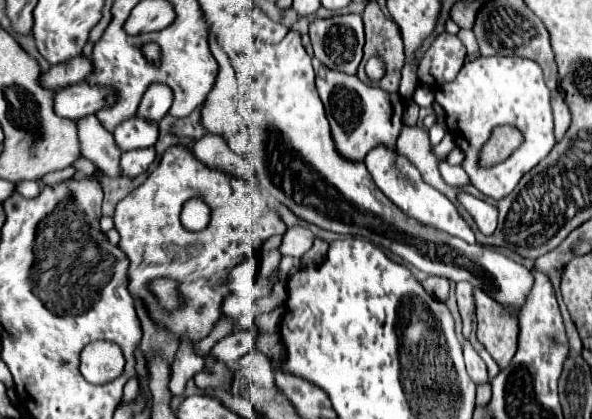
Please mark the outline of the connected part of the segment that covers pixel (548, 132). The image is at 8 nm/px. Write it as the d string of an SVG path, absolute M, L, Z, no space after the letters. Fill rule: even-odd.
M477 57L463 65L451 83L437 89L435 101L445 109L445 121L455 137L455 145L463 151L465 161L461 167L469 175L469 183L483 195L501 199L509 195L519 179L531 171L555 145L553 139L553 113L549 89L543 81L541 67L525 57ZM499 123L511 123L523 131L523 145L503 163L495 167L477 167L477 155L489 139L491 129Z

